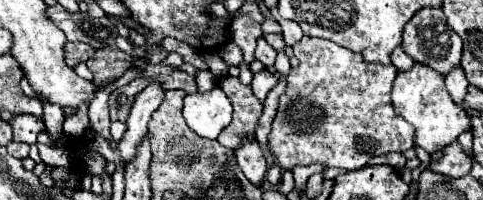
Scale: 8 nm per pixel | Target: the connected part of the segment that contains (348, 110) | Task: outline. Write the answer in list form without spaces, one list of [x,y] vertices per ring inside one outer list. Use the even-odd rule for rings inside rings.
[[[302,37],[302,41],[292,45],[292,49],[300,65],[292,69],[288,75],[288,85],[284,95],[280,97],[278,113],[268,135],[268,145],[282,169],[324,163],[326,167],[342,167],[354,171],[362,169],[368,163],[368,159],[376,155],[392,151],[404,153],[406,149],[414,147],[412,127],[396,115],[391,101],[391,90],[397,75],[397,69],[392,67],[392,63],[366,63],[362,55],[344,49],[328,39]]]

